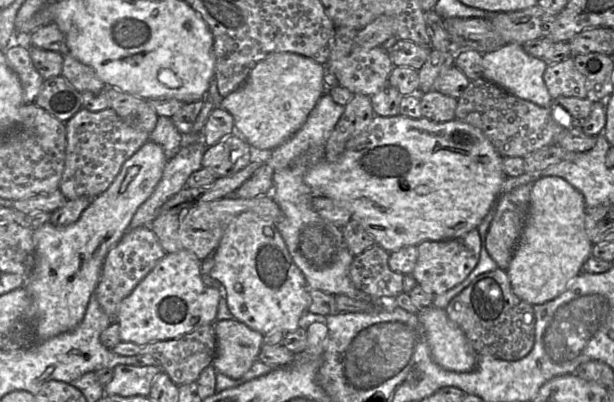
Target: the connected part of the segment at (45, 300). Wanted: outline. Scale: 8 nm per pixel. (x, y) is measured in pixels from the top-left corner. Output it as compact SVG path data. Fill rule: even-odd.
M149 139L124 162L113 183L93 198L76 222L65 227L46 222L33 229L36 262L23 287L33 303L37 343L70 331L82 321L108 252L127 232L137 209L154 191L167 162L163 148Z

